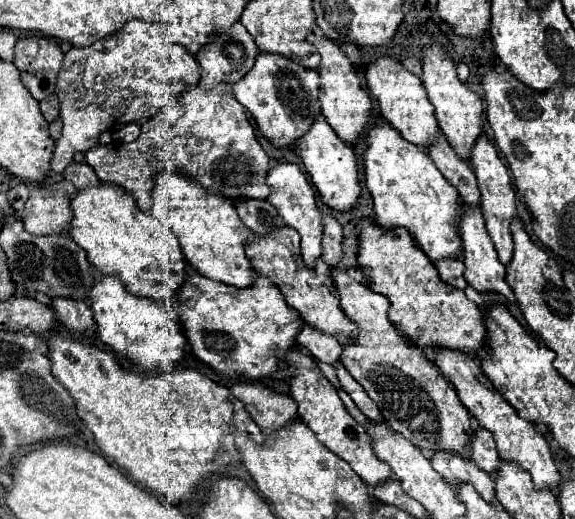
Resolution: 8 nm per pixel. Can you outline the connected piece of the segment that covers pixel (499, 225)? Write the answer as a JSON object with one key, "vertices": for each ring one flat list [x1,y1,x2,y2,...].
{"vertices":[[479,135,471,155,469,155,469,165,475,171,477,177,477,185,481,191,481,209,483,209,483,217,487,223,487,231,495,243,495,249,499,253,501,263,509,263,511,255,513,255,513,239,511,239,511,231,509,231,509,223,515,215,515,193,511,187,511,177,509,177,509,169,503,165,503,161,499,159,499,153,495,149,495,145,491,145,491,141,485,135]]}

